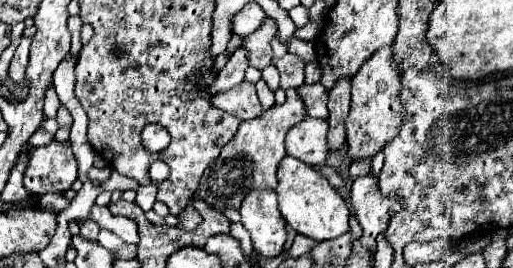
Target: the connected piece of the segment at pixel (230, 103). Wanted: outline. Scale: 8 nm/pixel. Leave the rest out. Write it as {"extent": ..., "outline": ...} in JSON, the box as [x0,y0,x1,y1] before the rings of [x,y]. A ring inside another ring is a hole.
{"extent":[213,81,263,121],"outline":[[[243,81],[237,87],[217,93],[213,97],[213,105],[217,105],[217,109],[223,109],[227,113],[233,113],[235,117],[239,117],[241,121],[245,119],[253,119],[259,117],[263,113],[263,107],[257,99],[257,91],[255,85]]]}

